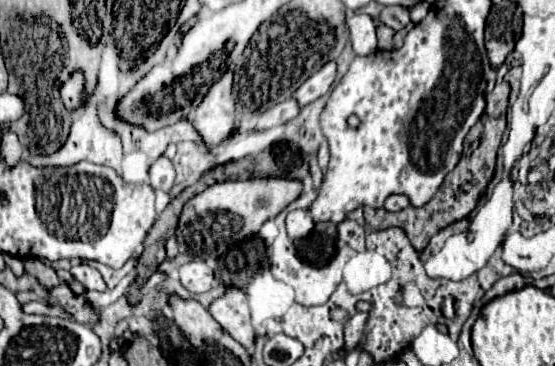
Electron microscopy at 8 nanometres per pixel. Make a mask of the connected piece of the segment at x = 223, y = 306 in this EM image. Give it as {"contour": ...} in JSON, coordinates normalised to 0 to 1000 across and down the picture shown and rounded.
{"contour":[[[422,781],[407,787],[404,809],[389,814],[375,847],[386,874],[443,956],[458,945],[458,896],[450,885],[450,842],[440,792]]]}

